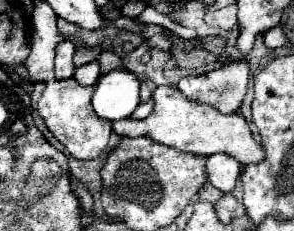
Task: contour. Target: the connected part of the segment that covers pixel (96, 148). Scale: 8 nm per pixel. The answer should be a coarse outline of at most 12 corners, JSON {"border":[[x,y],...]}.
{"border":[[49,81],[39,113],[75,159],[97,159],[111,123],[93,85]]}

